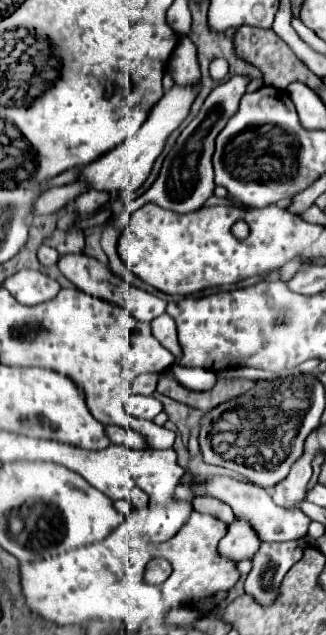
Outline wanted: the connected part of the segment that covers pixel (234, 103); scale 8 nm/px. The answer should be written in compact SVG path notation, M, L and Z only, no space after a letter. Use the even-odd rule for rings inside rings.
M232 76L230 80L216 86L210 96L206 98L204 106L200 108L198 116L182 130L180 138L176 140L176 146L166 156L158 180L150 186L148 192L144 192L140 198L126 204L128 212L136 212L148 202L154 202L166 210L174 212L194 212L198 210L214 190L214 170L212 170L212 154L214 154L214 140L220 134L220 130L226 126L226 122L236 114L240 98L246 92L246 86L252 82L248 76Z

